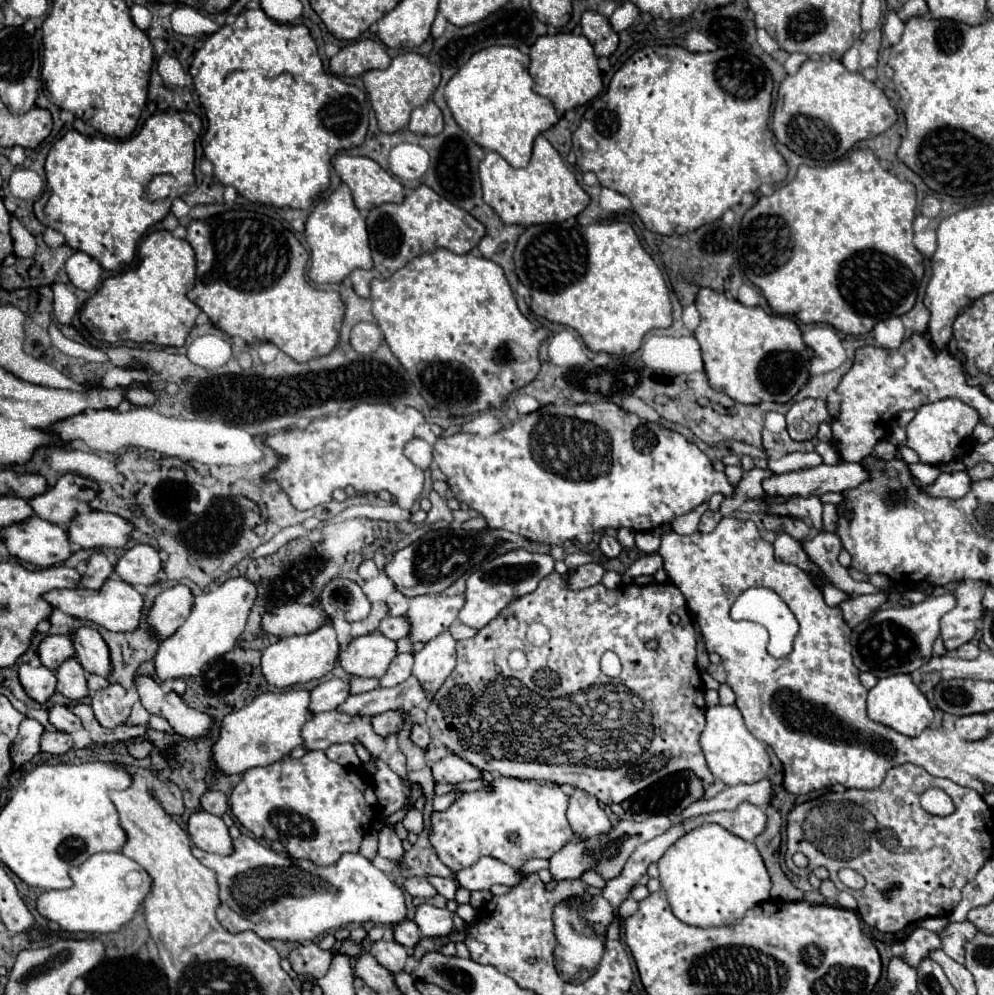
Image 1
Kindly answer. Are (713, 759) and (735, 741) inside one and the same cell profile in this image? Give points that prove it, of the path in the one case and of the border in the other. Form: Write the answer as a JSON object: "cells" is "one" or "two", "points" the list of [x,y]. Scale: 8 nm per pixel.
{"cells":"one","points":[[725,753]]}

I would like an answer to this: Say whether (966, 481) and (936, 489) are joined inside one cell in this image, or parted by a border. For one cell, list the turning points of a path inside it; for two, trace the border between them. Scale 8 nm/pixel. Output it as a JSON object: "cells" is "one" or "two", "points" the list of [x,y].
{"cells":"one","points":[[948,482]]}

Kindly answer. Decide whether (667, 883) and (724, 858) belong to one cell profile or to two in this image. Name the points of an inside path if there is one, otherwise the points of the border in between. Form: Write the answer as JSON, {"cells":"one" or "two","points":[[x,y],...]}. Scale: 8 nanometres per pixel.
{"cells":"one","points":[[699,873],[707,879]]}

